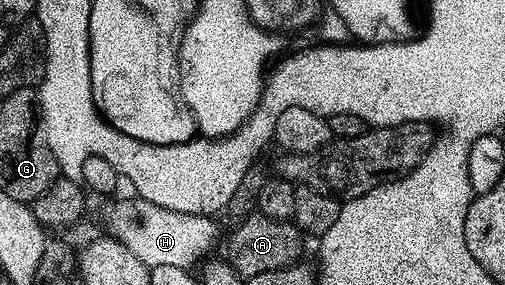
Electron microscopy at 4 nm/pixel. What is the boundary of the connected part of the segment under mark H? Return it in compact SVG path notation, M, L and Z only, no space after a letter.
M140 197L133 199L119 199L113 202L107 209L107 225L110 229L110 236L119 240L129 251L136 255L143 265L147 268L157 266L181 266L186 269L194 268L199 262L202 262L210 253L217 229L208 214L193 215L187 212L168 211L167 208L157 207L156 204L149 203Z

